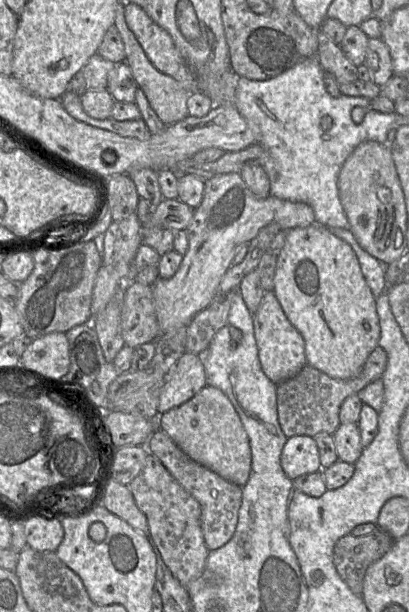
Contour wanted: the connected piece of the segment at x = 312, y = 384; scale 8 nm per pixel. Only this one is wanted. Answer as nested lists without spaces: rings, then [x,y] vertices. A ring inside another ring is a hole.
[[[376,347],[368,356],[360,374],[352,379],[334,379],[322,371],[306,365],[297,375],[277,385],[278,421],[287,438],[296,435],[314,437],[326,432],[333,435],[339,427],[339,412],[344,400],[358,394],[368,384],[381,379],[387,365],[387,354]]]

